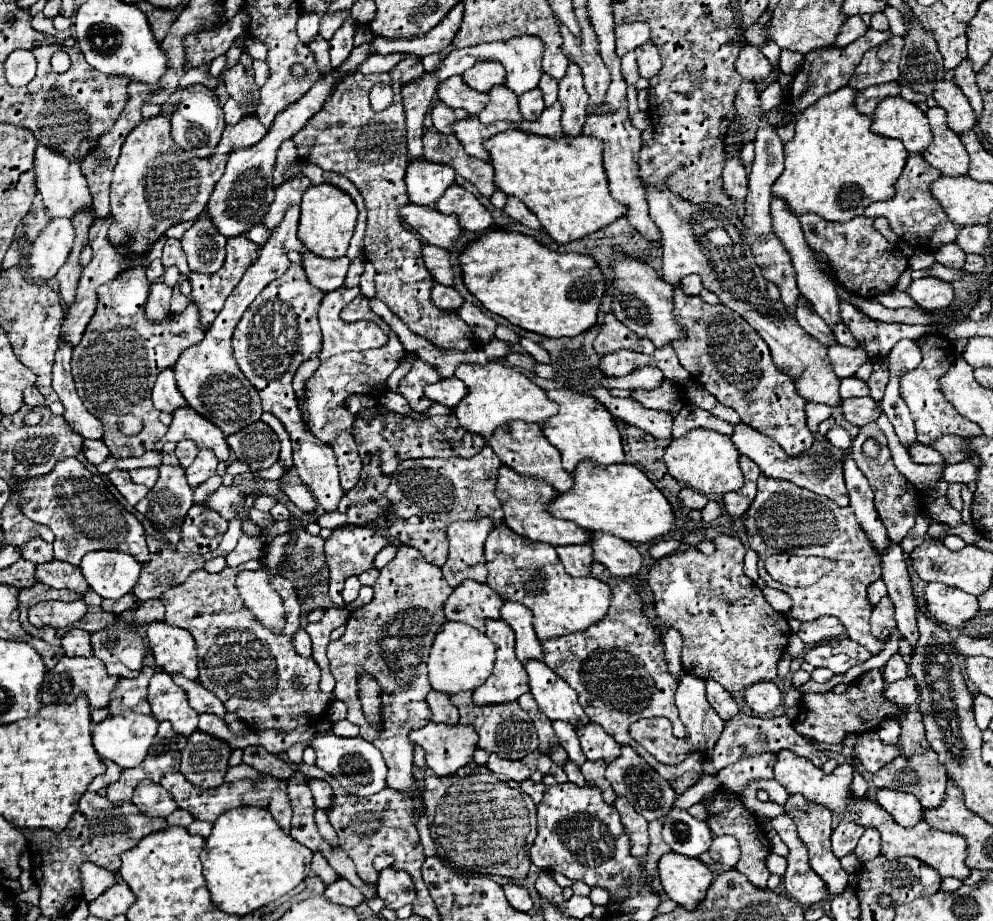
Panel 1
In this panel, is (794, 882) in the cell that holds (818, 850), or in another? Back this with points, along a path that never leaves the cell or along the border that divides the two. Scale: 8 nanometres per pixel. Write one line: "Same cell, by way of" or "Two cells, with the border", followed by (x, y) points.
Two cells, with the border (789, 817), (796, 825), (798, 840), (801, 840), (802, 844), (806, 847), (810, 868), (825, 881), (825, 885), (828, 885), (830, 895)

